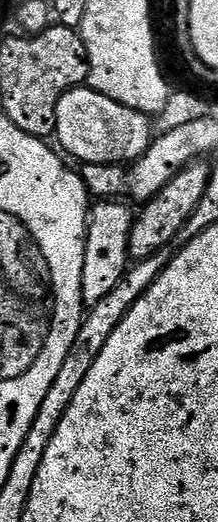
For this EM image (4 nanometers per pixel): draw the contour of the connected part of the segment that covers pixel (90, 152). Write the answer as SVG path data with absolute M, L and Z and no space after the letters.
M92 87L65 92L56 107L55 141L80 164L112 165L132 163L149 149L155 136L150 116L127 108Z

